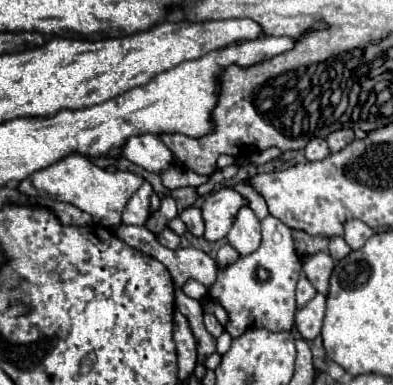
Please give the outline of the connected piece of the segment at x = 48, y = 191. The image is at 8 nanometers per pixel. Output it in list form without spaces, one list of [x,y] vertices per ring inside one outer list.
[[[70,154],[62,158],[60,162],[48,166],[46,170],[38,170],[26,180],[20,182],[18,190],[26,196],[38,196],[38,198],[52,198],[60,202],[68,202],[84,212],[88,212],[96,224],[100,226],[118,226],[120,216],[132,194],[142,186],[144,178],[132,174],[132,172],[108,172],[104,168],[98,168],[82,154]]]

